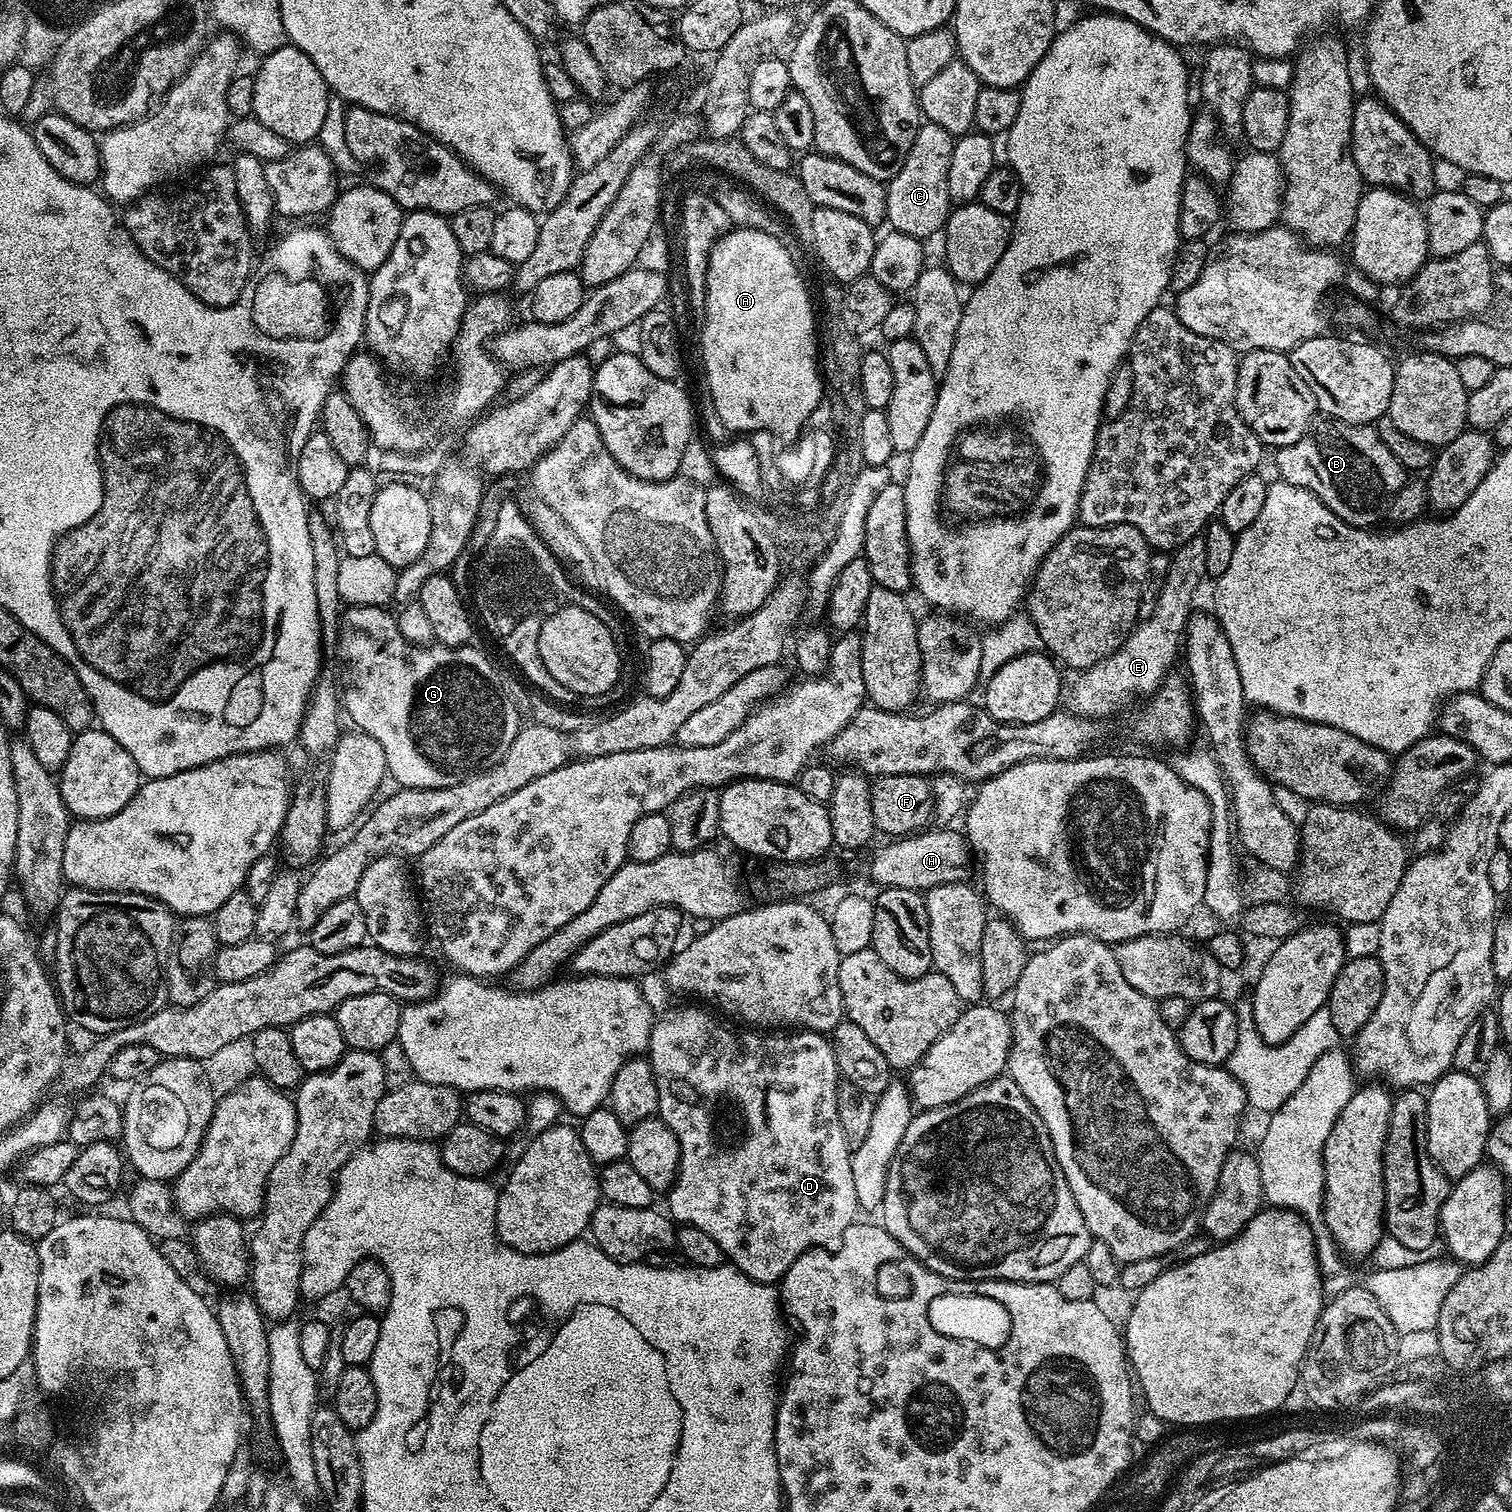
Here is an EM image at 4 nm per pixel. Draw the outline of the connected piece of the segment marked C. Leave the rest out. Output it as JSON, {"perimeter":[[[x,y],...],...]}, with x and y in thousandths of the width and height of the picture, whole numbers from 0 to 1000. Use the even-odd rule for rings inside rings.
{"perimeter":[[[609,81],[604,94],[594,112],[594,115],[587,120],[586,148],[589,153],[614,157],[622,153],[631,137],[628,131],[628,104],[631,104],[632,93],[623,83]]]}

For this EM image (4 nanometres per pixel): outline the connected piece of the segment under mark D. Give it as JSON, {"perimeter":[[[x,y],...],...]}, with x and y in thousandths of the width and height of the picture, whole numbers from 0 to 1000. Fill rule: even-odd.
{"perimeter":[[[444,665],[437,669],[431,678],[431,686],[427,696],[427,700],[431,704],[433,713],[435,716],[436,740],[439,741],[443,747],[446,747],[450,756],[450,775],[446,783],[440,789],[441,801],[444,806],[450,810],[456,810],[462,811],[462,813],[467,813],[467,816],[475,821],[479,831],[491,843],[505,849],[513,850],[531,828],[535,828],[536,825],[556,825],[560,813],[567,807],[563,763],[560,755],[560,750],[557,750],[557,742],[554,742],[554,718],[557,712],[553,706],[550,687],[546,683],[524,681],[521,684],[506,684],[503,681],[492,681],[495,683],[489,683],[486,685],[484,683],[476,681],[470,669],[463,667]]]}

